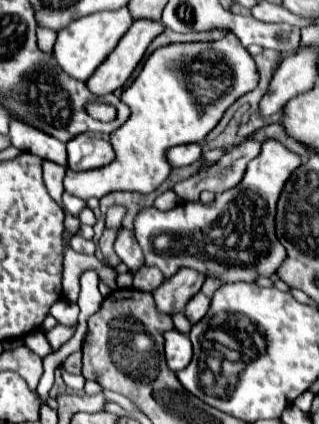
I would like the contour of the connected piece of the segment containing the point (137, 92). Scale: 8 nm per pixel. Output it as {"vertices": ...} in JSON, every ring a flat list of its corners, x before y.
{"vertices":[[226,33,224,39,214,43,176,43,156,49,144,63,140,75,134,79,134,83,128,89,124,89,120,97,122,103,126,103,132,109,132,115,116,133,110,135,112,147,116,151,116,159,106,167,98,167,90,171,68,169,64,177,64,189,76,197,84,195,80,197,84,201,88,201,90,197,102,199,112,191,152,193,172,171,170,163,166,161,166,149,184,143,200,143,218,125,224,111,238,97,252,91,256,85,258,85,256,63,232,33]]}

